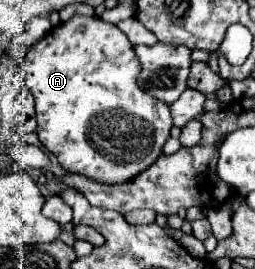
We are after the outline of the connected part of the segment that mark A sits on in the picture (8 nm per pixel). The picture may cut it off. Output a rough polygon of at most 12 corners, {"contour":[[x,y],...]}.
{"contour":[[74,16],[22,64],[66,172],[122,184],[174,126],[128,38]]}

